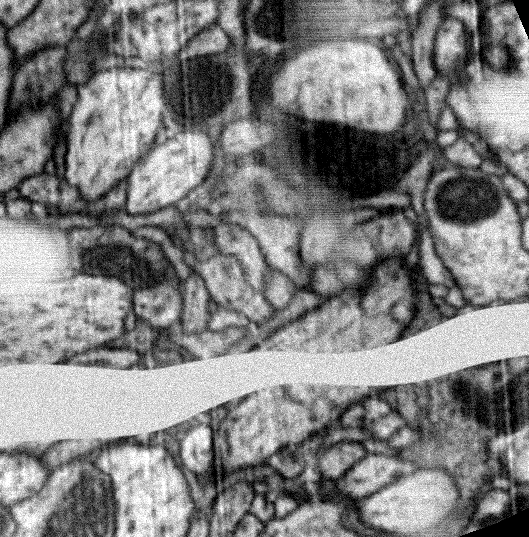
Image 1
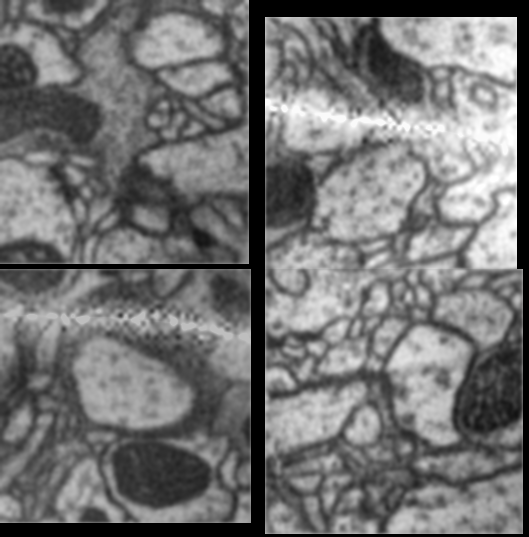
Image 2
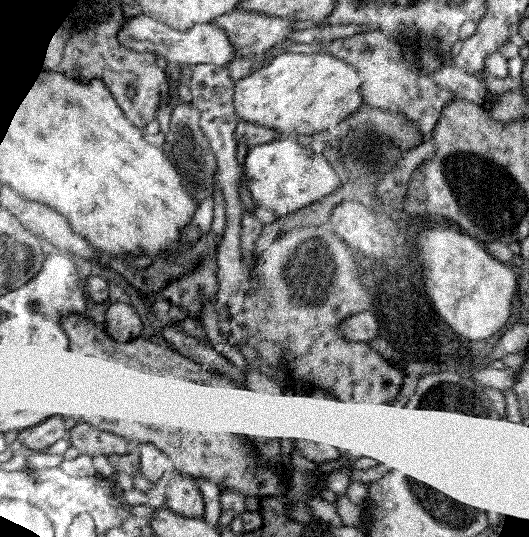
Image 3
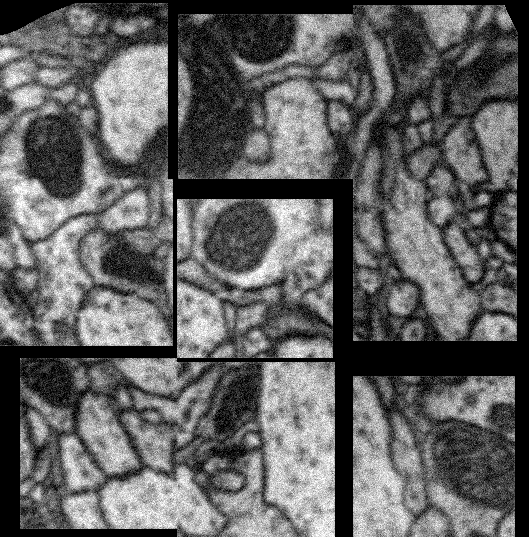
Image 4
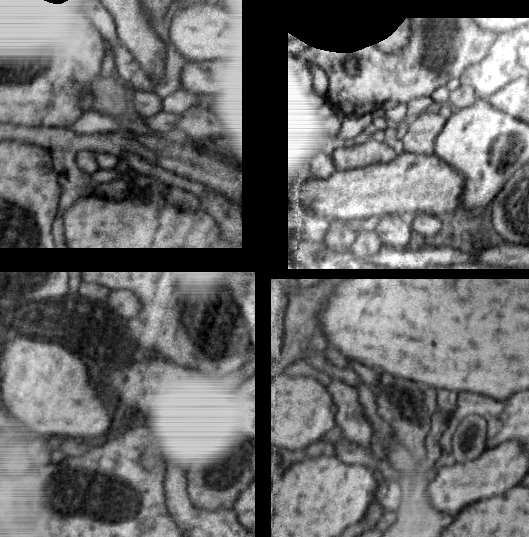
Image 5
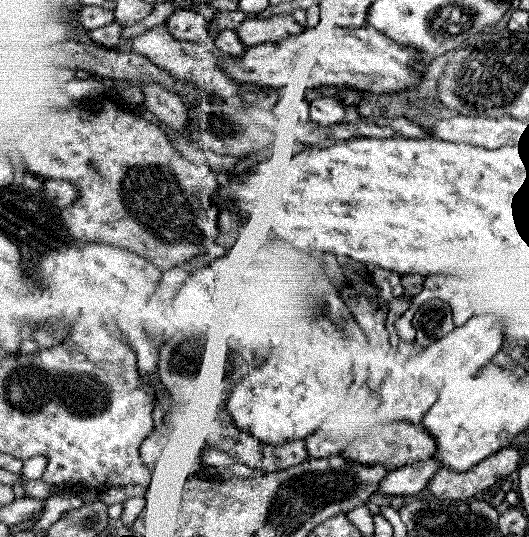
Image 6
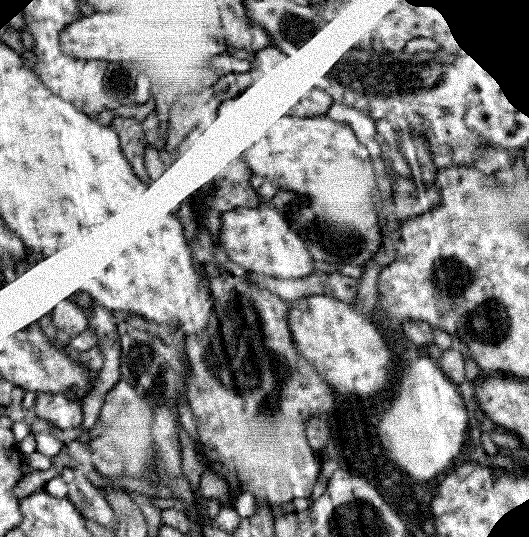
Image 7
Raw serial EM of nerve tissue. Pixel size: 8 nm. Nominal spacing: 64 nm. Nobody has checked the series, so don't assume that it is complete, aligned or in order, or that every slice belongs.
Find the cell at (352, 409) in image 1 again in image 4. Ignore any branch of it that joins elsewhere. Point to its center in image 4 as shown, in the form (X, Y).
(411, 141)

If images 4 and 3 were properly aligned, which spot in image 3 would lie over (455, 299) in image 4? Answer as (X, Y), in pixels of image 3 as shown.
(87, 345)

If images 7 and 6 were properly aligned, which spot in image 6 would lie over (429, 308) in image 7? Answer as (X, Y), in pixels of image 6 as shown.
(73, 363)

